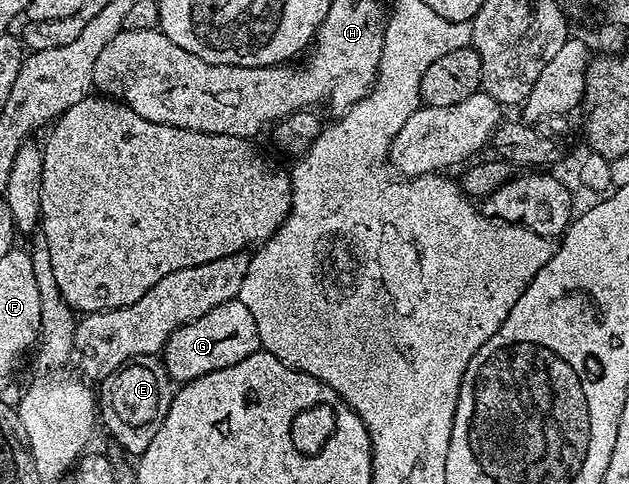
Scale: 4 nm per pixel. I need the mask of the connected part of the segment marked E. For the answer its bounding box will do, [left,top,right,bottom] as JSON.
[100,355,176,458]

